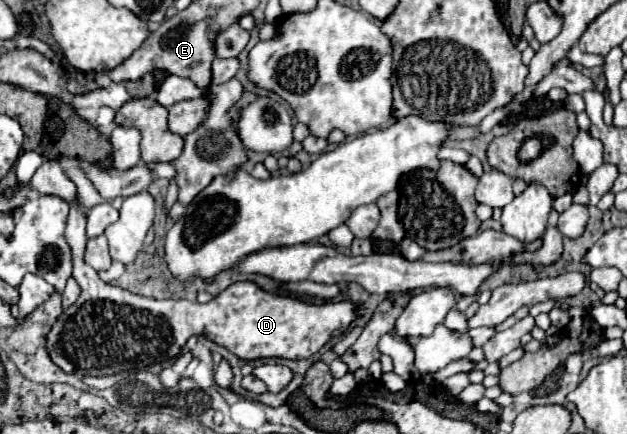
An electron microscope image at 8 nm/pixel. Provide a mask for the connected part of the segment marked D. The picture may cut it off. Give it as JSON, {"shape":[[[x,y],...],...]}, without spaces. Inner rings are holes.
{"shape":[[[45,160],[37,168],[37,172],[33,174],[29,184],[39,194],[59,196],[61,200],[65,200],[69,204],[69,222],[67,222],[65,236],[67,236],[67,242],[73,250],[75,268],[73,268],[72,277],[79,282],[83,292],[81,292],[79,300],[61,314],[61,318],[55,322],[55,326],[51,328],[51,332],[47,336],[47,350],[49,350],[53,362],[59,368],[63,368],[65,372],[77,372],[79,376],[107,376],[107,374],[127,372],[129,368],[141,370],[145,366],[175,358],[181,352],[187,338],[193,334],[207,336],[209,340],[227,348],[229,352],[233,352],[241,360],[257,360],[257,358],[301,360],[301,358],[309,358],[311,354],[315,354],[331,338],[341,336],[351,326],[351,322],[357,320],[357,314],[355,314],[357,304],[353,304],[351,300],[325,302],[319,306],[319,304],[303,302],[299,298],[265,292],[259,284],[255,284],[251,280],[231,284],[227,290],[223,290],[219,296],[215,296],[207,304],[197,304],[197,302],[189,302],[189,300],[155,300],[155,298],[131,294],[129,290],[123,290],[119,286],[105,284],[105,282],[101,282],[99,274],[89,264],[83,262],[83,250],[85,250],[85,242],[87,242],[87,234],[85,234],[87,210],[79,202],[77,188],[75,188],[75,184],[71,184],[71,180],[67,180],[67,174],[61,170],[59,162]]]}

